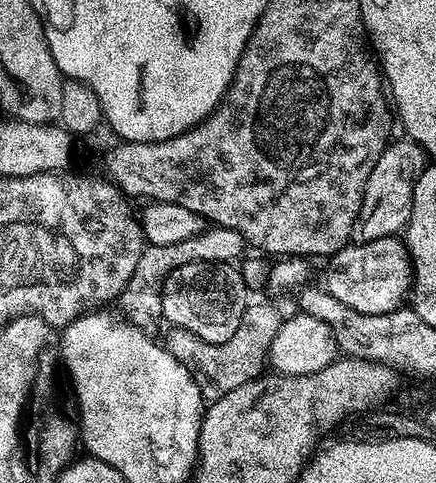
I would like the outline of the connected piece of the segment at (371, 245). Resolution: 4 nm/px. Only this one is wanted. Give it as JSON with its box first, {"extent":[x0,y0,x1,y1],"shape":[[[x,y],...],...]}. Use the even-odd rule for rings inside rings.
{"extent":[324,237,414,314],"shape":[[[401,237],[381,238],[357,244],[347,244],[343,250],[329,255],[324,288],[340,302],[361,314],[383,314],[399,309],[407,301],[414,280],[414,268],[410,265],[410,253]]]}

